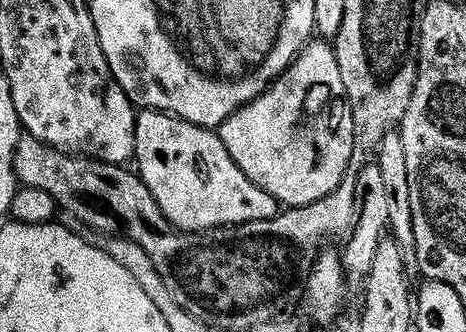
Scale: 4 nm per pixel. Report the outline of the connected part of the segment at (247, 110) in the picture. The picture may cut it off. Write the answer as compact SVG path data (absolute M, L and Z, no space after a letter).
M325 40L310 41L309 45L297 55L297 59L290 64L289 69L282 72L272 82L269 89L264 90L254 102L248 102L243 108L239 108L239 112L235 112L230 116L219 127L219 133L227 152L231 156L231 160L235 160L235 164L247 176L247 180L251 180L256 186L263 188L263 192L270 194L282 207L310 206L327 196L331 196L331 192L335 192L341 187L341 181L350 173L349 165L355 161L353 152L353 107L350 106L349 100L345 96L345 85L343 84L343 76L339 72L336 49Z

